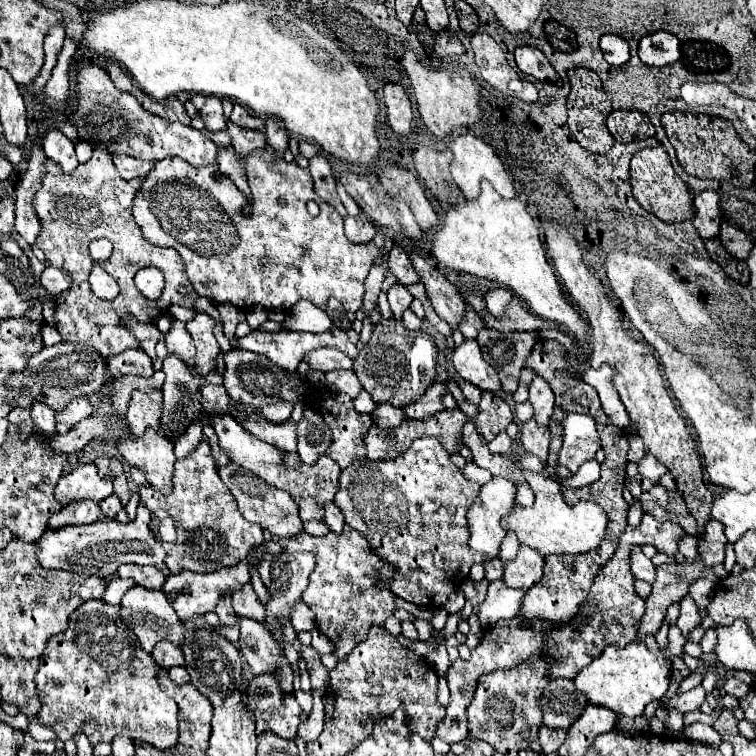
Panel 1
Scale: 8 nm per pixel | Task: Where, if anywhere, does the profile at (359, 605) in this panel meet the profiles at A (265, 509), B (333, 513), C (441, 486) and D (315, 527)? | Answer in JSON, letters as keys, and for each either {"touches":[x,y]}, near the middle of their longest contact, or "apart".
{"A":{"touches":[294,536]},"B":{"touches":[338,533]},"C":{"touches":[376,555]},"D":{"touches":[316,535]}}

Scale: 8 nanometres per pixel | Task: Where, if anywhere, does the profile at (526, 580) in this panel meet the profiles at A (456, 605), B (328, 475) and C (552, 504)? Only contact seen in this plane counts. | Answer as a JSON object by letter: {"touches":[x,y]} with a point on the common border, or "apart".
{"A":"apart","B":"apart","C":{"touches":[533,549]}}

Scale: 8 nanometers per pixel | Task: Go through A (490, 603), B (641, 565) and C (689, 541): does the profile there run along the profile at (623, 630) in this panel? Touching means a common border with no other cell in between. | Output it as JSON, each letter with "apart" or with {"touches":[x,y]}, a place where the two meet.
{"A":{"touches":[499,620]},"B":{"touches":[629,560]},"C":{"touches":[680,541]}}

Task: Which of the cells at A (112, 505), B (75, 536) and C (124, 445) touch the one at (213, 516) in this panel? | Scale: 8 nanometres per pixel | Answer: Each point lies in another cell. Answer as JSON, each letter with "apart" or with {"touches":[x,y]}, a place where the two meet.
{"A":"apart","B":{"touches":[156,535]},"C":{"touches":[171,483]}}

